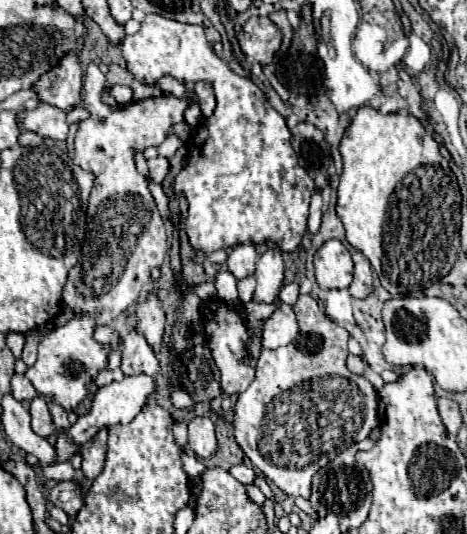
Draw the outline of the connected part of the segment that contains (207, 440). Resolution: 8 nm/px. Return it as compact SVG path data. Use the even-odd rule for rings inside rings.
M194 417L188 421L188 447L198 457L212 457L216 451L214 423L208 417Z

